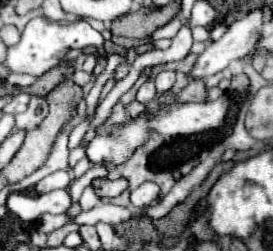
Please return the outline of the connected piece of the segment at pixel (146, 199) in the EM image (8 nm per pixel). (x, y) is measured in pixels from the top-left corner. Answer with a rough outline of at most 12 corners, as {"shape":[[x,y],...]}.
{"shape":[[148,181],[132,190],[134,208],[150,206],[160,196],[158,184]]}

